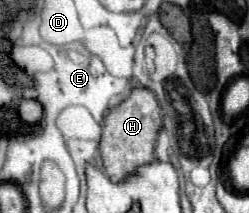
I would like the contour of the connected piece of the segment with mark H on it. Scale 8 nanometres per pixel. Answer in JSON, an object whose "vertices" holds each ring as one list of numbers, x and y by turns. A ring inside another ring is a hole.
{"vertices":[[133,88,125,102,109,110,103,122,101,158,105,172,113,182,121,182,133,176,139,166,155,160,155,142,159,128,161,128,161,112,155,94,149,88]]}

